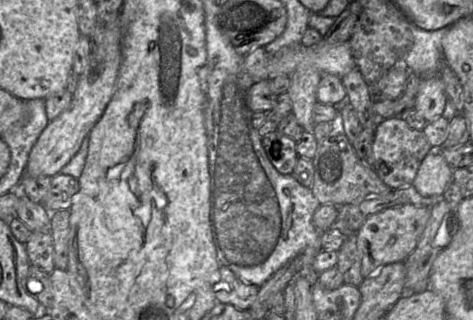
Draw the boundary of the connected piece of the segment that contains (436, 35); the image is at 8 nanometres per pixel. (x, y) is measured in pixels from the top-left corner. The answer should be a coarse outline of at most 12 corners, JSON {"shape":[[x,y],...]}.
{"shape":[[411,25],[413,44],[401,57],[420,79],[440,75],[447,27]]}

